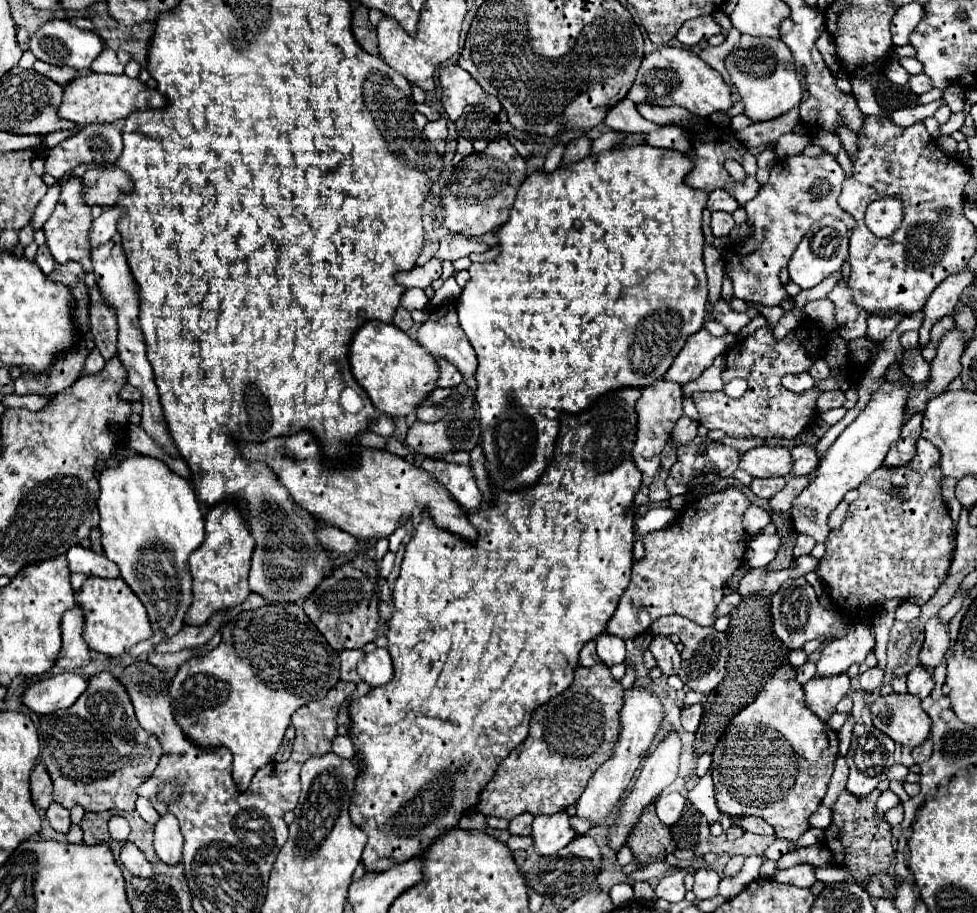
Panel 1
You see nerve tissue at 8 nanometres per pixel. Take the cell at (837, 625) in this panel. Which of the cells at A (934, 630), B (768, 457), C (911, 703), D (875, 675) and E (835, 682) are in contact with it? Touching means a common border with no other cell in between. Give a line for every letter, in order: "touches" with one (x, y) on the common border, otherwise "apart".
A: apart
B: apart
C: apart
D: apart
E: apart

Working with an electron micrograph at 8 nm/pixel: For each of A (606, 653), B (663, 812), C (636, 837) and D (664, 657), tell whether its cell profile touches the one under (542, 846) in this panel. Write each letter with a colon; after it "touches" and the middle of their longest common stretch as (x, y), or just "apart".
A: apart
B: apart
C: apart
D: apart

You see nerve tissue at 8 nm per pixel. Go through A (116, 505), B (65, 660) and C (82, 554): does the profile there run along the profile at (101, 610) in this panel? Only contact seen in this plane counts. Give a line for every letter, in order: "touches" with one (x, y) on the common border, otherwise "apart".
A: touches (144, 608)
B: touches (83, 626)
C: touches (103, 577)

